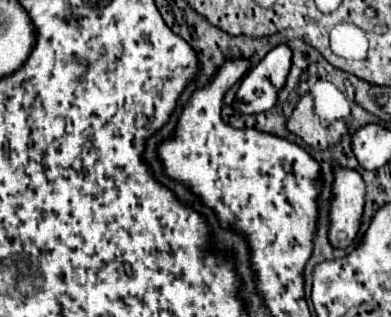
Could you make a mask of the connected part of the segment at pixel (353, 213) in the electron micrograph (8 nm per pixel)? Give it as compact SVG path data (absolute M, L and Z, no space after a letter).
M334 165L334 199L330 209L330 243L334 247L348 247L360 225L364 209L364 181L360 173L352 169L340 169Z

